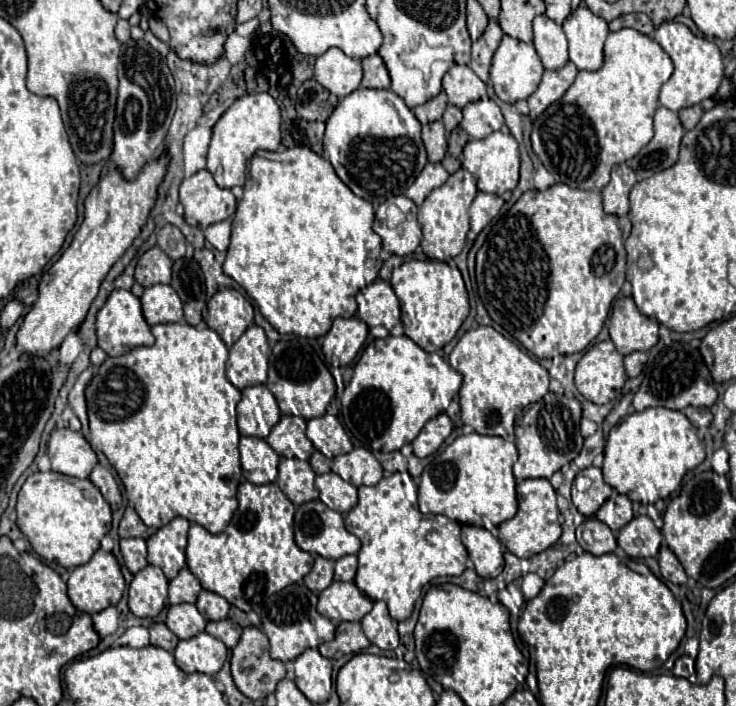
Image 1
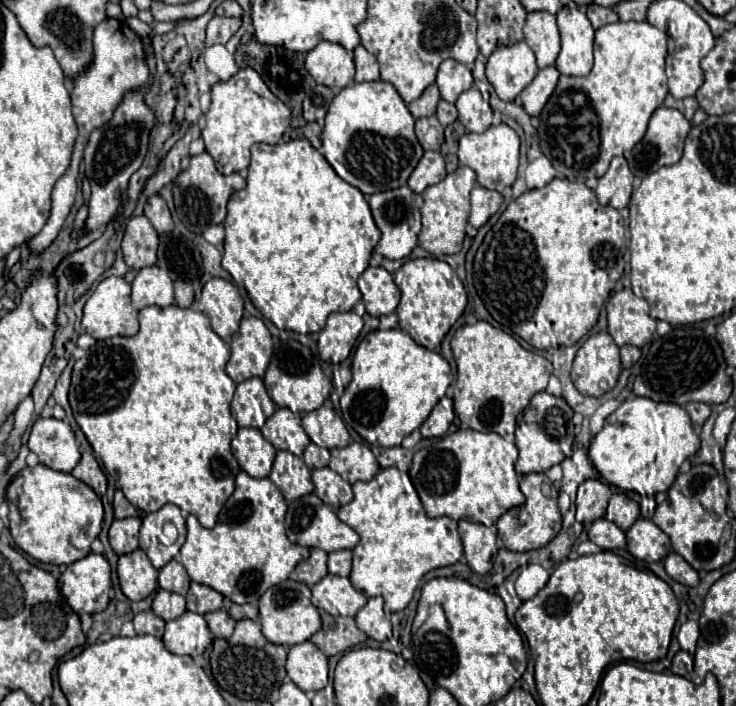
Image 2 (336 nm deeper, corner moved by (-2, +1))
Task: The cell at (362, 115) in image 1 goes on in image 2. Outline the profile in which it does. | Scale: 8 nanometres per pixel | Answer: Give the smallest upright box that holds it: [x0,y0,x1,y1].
[321,82,423,198]

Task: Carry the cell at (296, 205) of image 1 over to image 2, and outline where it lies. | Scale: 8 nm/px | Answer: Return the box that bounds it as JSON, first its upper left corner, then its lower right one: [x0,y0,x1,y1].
[223,138,381,334]

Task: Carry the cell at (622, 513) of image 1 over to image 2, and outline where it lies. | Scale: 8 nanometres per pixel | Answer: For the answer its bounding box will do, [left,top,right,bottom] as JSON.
[605,494,639,530]

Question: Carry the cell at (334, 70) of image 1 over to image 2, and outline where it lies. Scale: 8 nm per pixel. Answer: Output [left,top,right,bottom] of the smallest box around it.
[305,42,355,88]

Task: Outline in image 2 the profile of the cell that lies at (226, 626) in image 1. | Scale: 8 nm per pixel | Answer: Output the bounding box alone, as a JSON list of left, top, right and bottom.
[205,610,235,638]

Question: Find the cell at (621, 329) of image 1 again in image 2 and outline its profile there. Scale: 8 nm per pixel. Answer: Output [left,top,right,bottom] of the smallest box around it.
[607,290,655,346]

